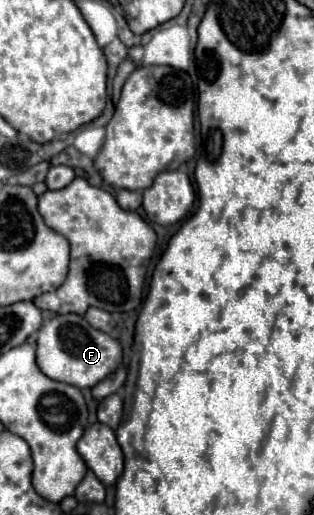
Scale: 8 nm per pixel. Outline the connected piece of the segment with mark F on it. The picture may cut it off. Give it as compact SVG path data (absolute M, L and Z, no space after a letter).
M76 313L56 315L50 321L46 321L36 335L36 343L38 343L36 363L40 371L54 381L76 385L78 389L94 387L122 361L120 343L110 335L92 329L88 321Z

